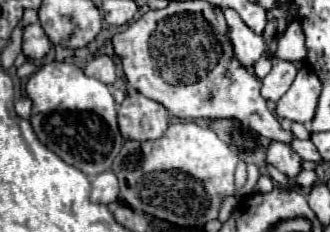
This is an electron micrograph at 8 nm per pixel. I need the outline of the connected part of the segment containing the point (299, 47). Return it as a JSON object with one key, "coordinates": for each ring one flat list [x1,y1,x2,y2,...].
{"coordinates":[[290,21,284,35,278,39,276,57,286,61,304,61,306,59,306,47,304,47,304,33,300,27,300,21]]}

